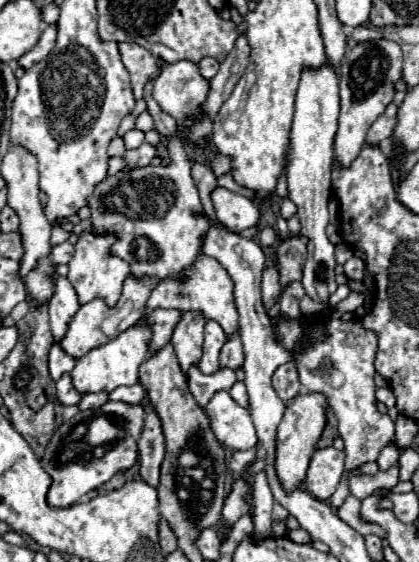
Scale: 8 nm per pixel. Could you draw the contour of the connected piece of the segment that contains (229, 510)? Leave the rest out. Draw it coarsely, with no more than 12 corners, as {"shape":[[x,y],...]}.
{"shape":[[242,478],[222,508],[222,518],[232,526],[250,510],[250,486]]}

